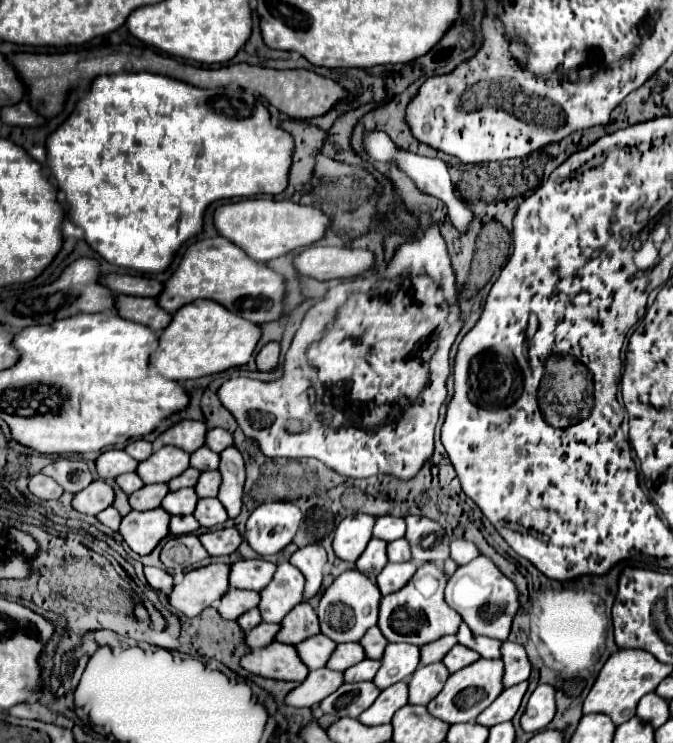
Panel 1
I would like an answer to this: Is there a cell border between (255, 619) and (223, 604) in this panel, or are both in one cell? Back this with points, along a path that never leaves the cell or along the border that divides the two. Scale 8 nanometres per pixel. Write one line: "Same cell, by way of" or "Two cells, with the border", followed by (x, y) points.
Two cells, with the border (237, 620), (242, 615), (244, 615), (244, 613), (247, 613), (250, 609), (258, 608)

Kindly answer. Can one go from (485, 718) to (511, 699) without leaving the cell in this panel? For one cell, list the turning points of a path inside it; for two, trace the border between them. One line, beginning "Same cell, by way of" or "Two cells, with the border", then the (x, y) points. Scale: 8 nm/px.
Same cell, by way of (502, 706)

